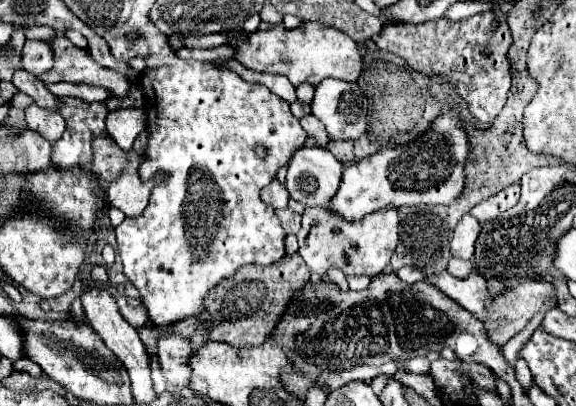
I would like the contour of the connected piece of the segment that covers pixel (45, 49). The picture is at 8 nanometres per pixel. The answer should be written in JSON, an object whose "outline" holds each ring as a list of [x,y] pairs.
{"outline":[[[27,41],[21,51],[21,69],[39,77],[53,69],[53,51],[45,41]]]}

